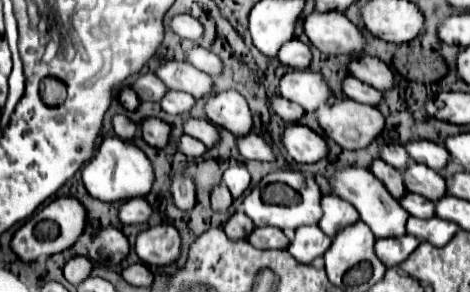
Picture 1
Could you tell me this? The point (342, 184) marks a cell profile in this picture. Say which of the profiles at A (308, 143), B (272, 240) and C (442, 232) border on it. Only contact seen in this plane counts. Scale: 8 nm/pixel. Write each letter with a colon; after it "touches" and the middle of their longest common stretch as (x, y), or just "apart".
A: apart
B: apart
C: touches (405, 224)

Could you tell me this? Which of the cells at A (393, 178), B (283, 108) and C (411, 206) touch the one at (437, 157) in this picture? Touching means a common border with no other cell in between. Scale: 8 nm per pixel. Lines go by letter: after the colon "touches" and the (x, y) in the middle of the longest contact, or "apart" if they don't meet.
A: apart
B: apart
C: apart

